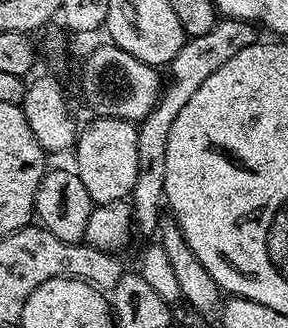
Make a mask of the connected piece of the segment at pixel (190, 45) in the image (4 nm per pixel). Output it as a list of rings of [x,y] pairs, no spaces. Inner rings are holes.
[[[219,18],[208,33],[204,33],[195,39],[187,38],[186,43],[176,53],[176,57],[168,64],[170,79],[165,80],[164,86],[159,94],[154,108],[138,123],[138,136],[136,137],[136,161],[138,172],[136,173],[136,185],[134,194],[130,196],[130,206],[134,208],[134,225],[137,234],[150,235],[159,230],[160,218],[164,209],[164,161],[168,153],[168,133],[172,133],[172,121],[188,105],[192,93],[220,69],[230,58],[236,57],[240,49],[248,49],[248,45],[259,42],[260,31],[255,24],[246,23],[243,19]]]

